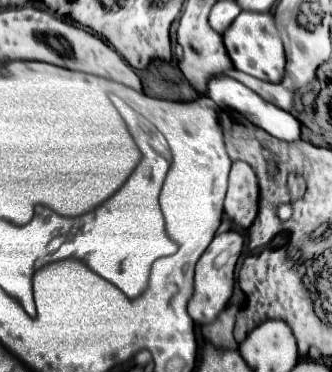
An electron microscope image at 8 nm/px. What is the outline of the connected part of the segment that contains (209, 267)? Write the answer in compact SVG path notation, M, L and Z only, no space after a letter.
M228 231L222 235L216 235L214 241L208 245L204 255L196 263L196 275L194 275L194 295L188 303L188 313L194 323L206 325L212 323L228 305L232 291L234 291L234 267L242 253L244 239L238 231Z

